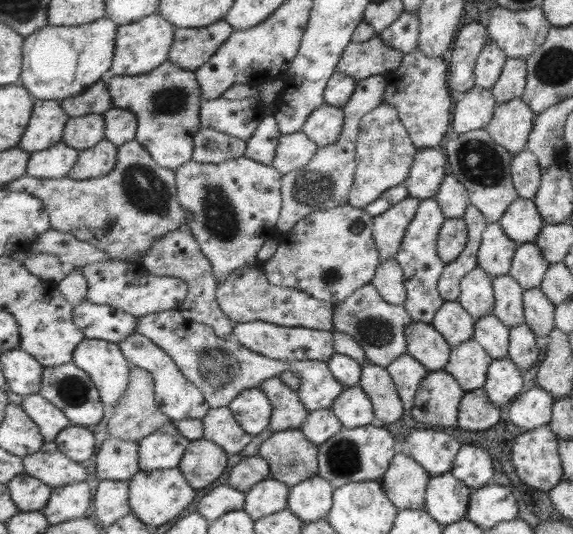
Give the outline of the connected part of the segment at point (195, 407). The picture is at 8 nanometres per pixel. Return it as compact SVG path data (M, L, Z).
M136 333L128 336L126 340L120 341L119 345L123 349L124 356L132 362L132 366L138 366L153 374L155 399L164 414L168 415L172 421L203 420L208 414L211 406L204 393L182 374L180 367L172 360L171 354L168 354L158 343L152 342L145 335Z

